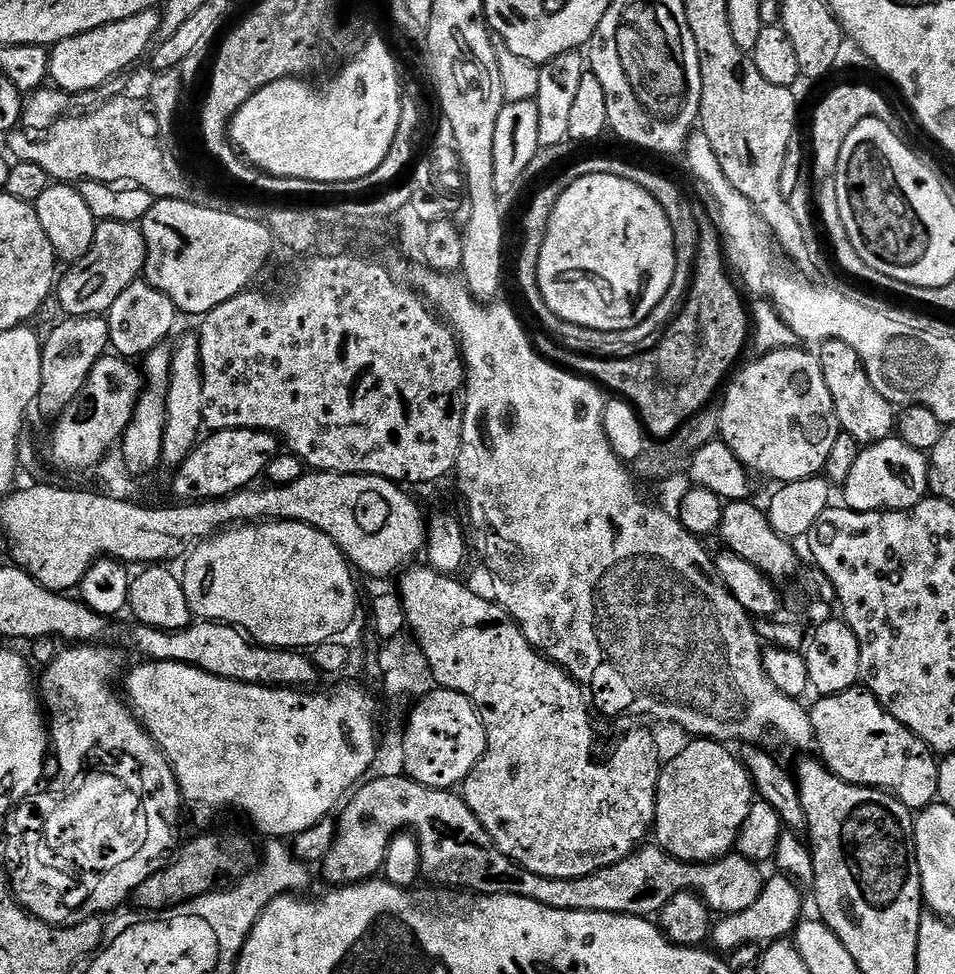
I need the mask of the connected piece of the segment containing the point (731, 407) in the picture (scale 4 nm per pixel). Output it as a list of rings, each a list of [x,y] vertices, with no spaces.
[[[797,346],[757,355],[753,364],[746,365],[733,380],[731,377],[727,381],[723,393],[724,405],[718,408],[719,439],[723,440],[749,473],[757,477],[769,476],[780,484],[821,475],[826,466],[826,458],[830,458],[830,450],[834,447],[834,438],[838,438],[842,431],[834,410],[834,398],[830,398],[826,378],[822,378],[819,359],[802,349]]]

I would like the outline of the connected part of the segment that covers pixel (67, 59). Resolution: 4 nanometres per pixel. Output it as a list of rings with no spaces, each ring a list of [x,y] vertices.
[[[156,10],[139,12],[130,18],[98,26],[94,30],[51,45],[48,68],[51,83],[64,92],[83,94],[95,92],[103,84],[123,77],[127,68],[134,67],[144,55],[144,59],[149,55],[160,34],[160,18],[161,13]]]

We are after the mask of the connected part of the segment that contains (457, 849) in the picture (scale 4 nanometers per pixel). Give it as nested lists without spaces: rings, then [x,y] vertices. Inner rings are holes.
[[[399,775],[380,776],[377,780],[369,779],[367,782],[361,783],[351,793],[347,803],[343,805],[344,813],[342,813],[342,808],[339,813],[340,818],[338,816],[338,835],[330,852],[322,861],[324,876],[329,880],[329,885],[363,884],[364,881],[373,879],[379,873],[376,871],[379,868],[381,871],[385,867],[390,842],[396,835],[405,830],[411,830],[420,844],[418,868],[422,876],[422,871],[424,871],[424,876],[428,879],[425,881],[436,886],[447,886],[452,890],[467,890],[469,893],[482,896],[521,896],[527,900],[538,902],[542,906],[550,906],[554,910],[626,913],[630,916],[648,918],[659,913],[660,908],[666,906],[666,902],[673,897],[674,893],[698,890],[699,895],[713,913],[725,916],[741,913],[742,910],[750,910],[750,906],[754,906],[754,902],[758,902],[758,895],[761,894],[763,888],[764,876],[760,874],[761,869],[742,855],[729,854],[720,857],[717,861],[694,864],[676,860],[664,849],[654,844],[642,846],[622,862],[598,870],[589,876],[583,876],[581,880],[551,880],[545,876],[528,872],[518,864],[513,864],[509,856],[498,851],[490,834],[486,834],[486,830],[478,822],[478,818],[469,810],[463,795],[442,788],[427,788],[416,780],[409,780],[407,775]]]

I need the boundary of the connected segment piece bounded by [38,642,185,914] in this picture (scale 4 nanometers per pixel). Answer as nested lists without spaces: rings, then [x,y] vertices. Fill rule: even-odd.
[[[104,642],[77,643],[60,650],[48,667],[43,669],[44,677],[38,680],[38,692],[50,729],[50,748],[54,756],[56,752],[56,768],[72,776],[72,772],[80,768],[84,752],[88,752],[92,744],[100,744],[100,740],[104,740],[108,748],[128,748],[128,752],[136,752],[136,756],[144,760],[144,788],[148,788],[148,848],[136,856],[136,864],[128,864],[128,868],[112,872],[112,876],[108,876],[108,880],[96,888],[96,908],[101,908],[105,914],[111,914],[127,900],[129,903],[146,878],[158,874],[172,863],[181,843],[180,808],[185,807],[180,784],[170,762],[152,741],[149,732],[136,721],[125,697],[118,691],[118,681],[125,671],[123,655],[125,653],[119,647]]]

